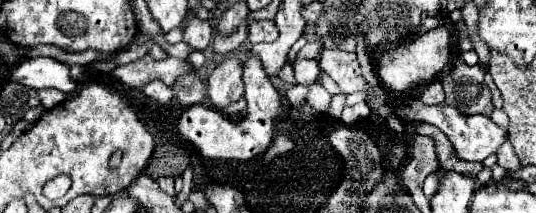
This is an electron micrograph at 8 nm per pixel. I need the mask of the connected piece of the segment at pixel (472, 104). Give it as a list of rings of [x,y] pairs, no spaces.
[[[455,57],[455,65],[451,73],[441,77],[441,85],[445,89],[445,105],[457,107],[463,115],[491,115],[493,103],[489,95],[489,87],[483,81],[485,69],[481,65],[467,65],[461,57]]]

